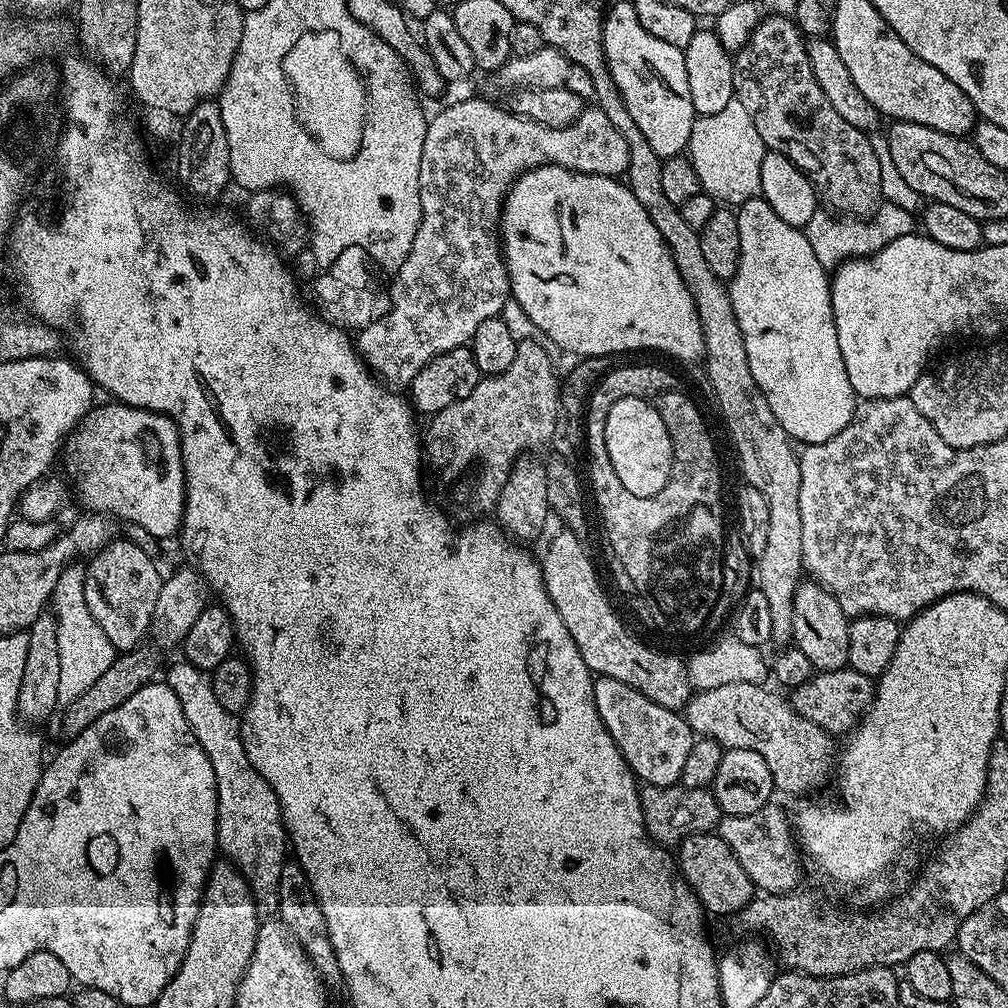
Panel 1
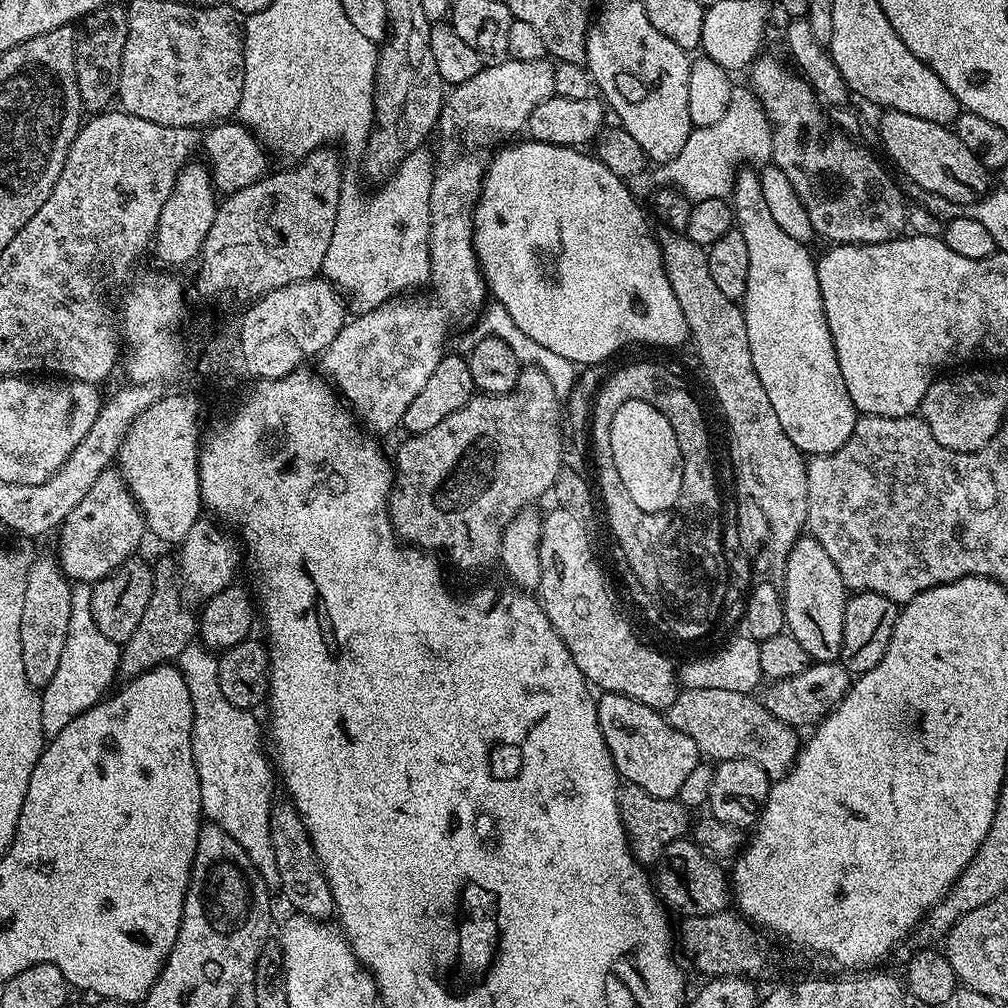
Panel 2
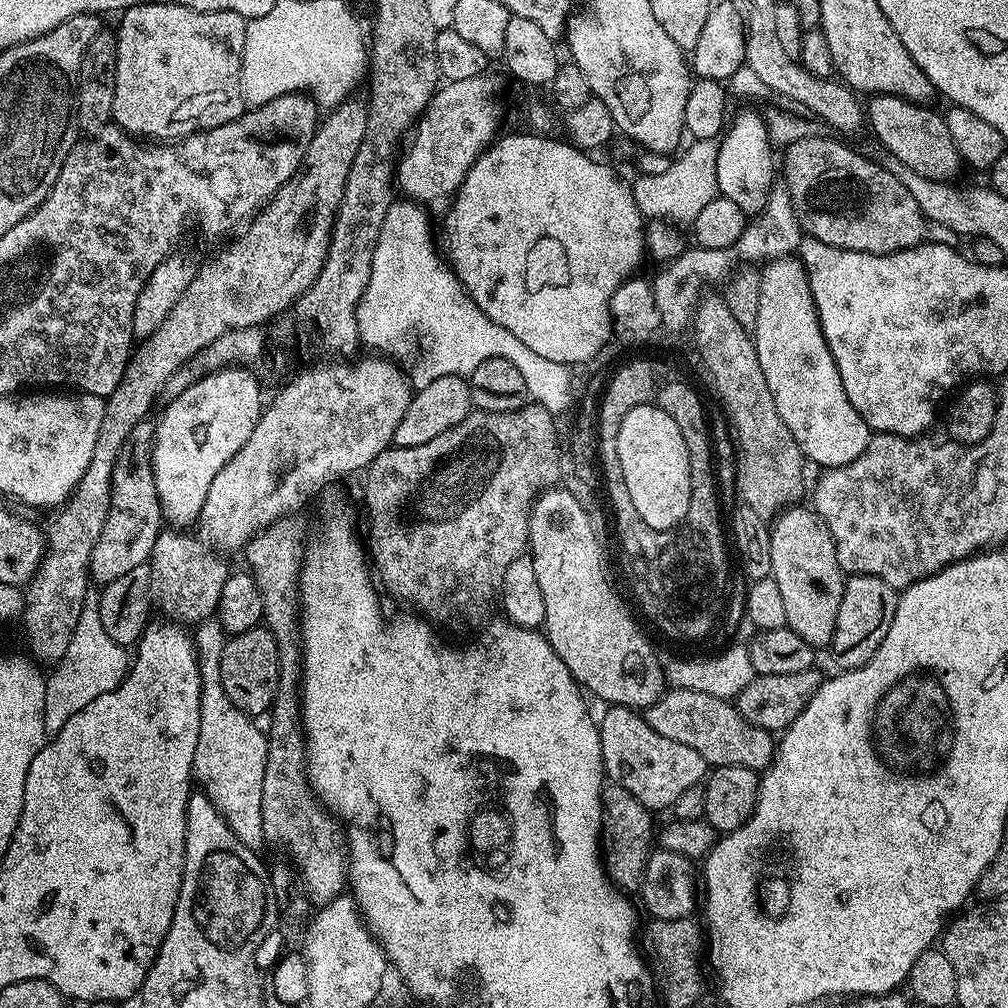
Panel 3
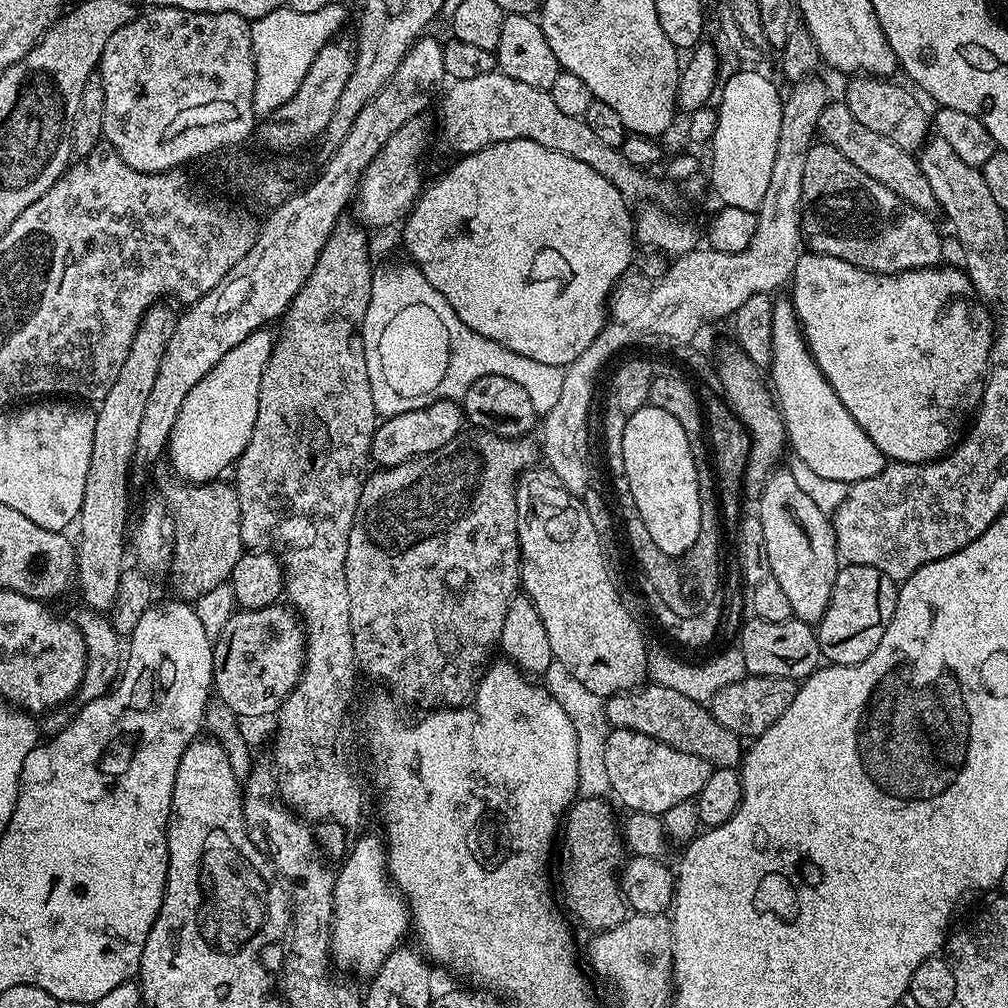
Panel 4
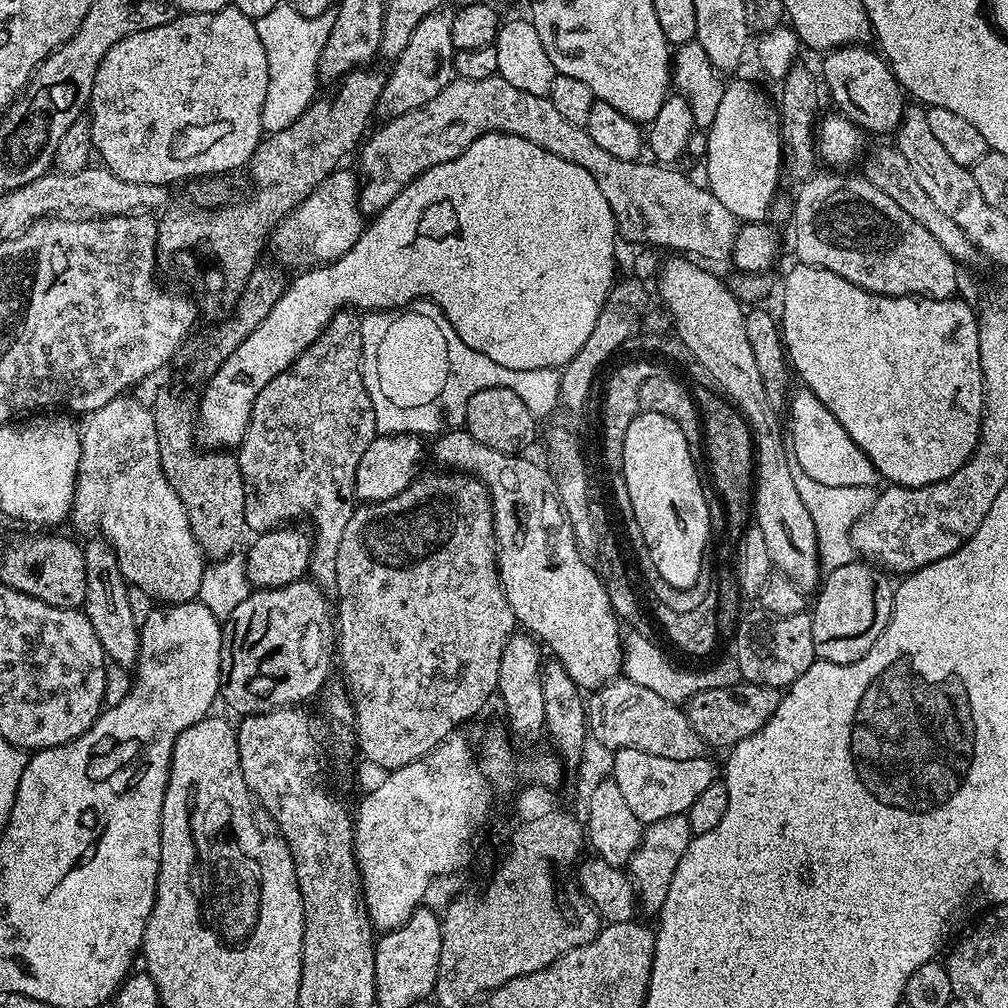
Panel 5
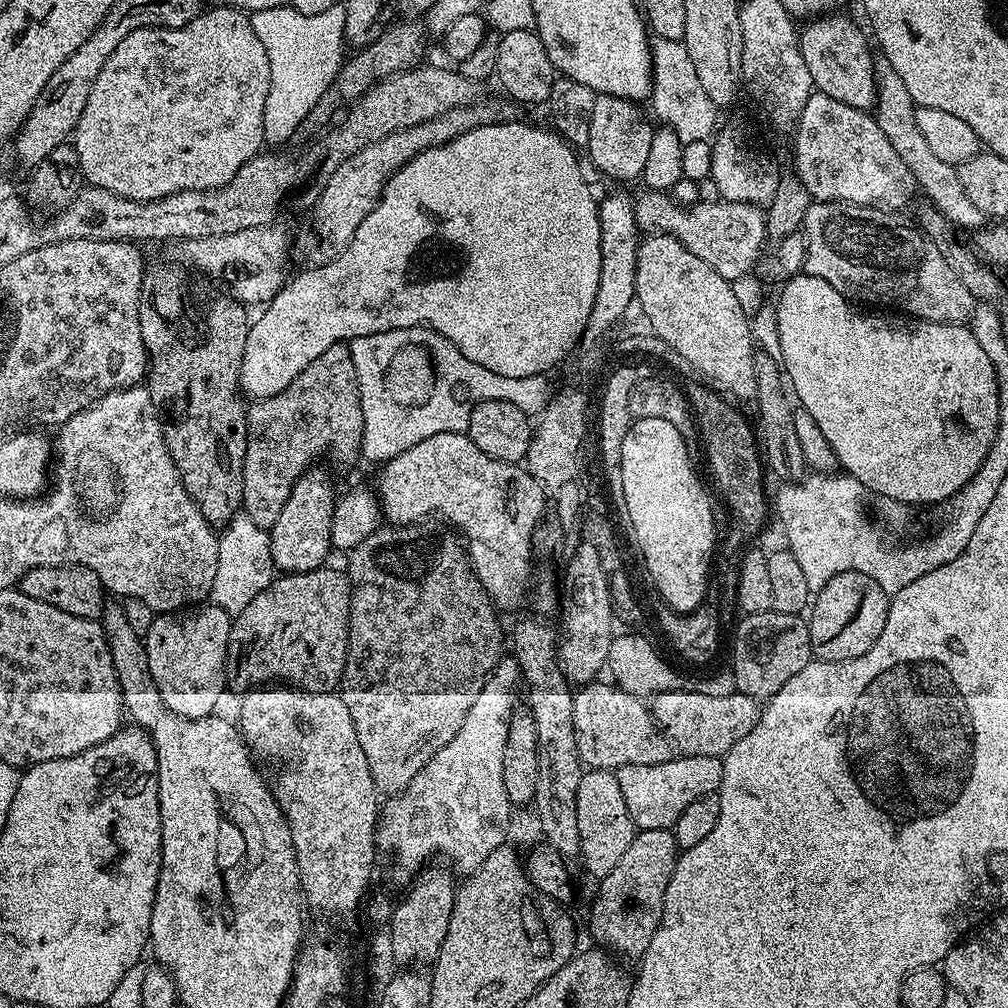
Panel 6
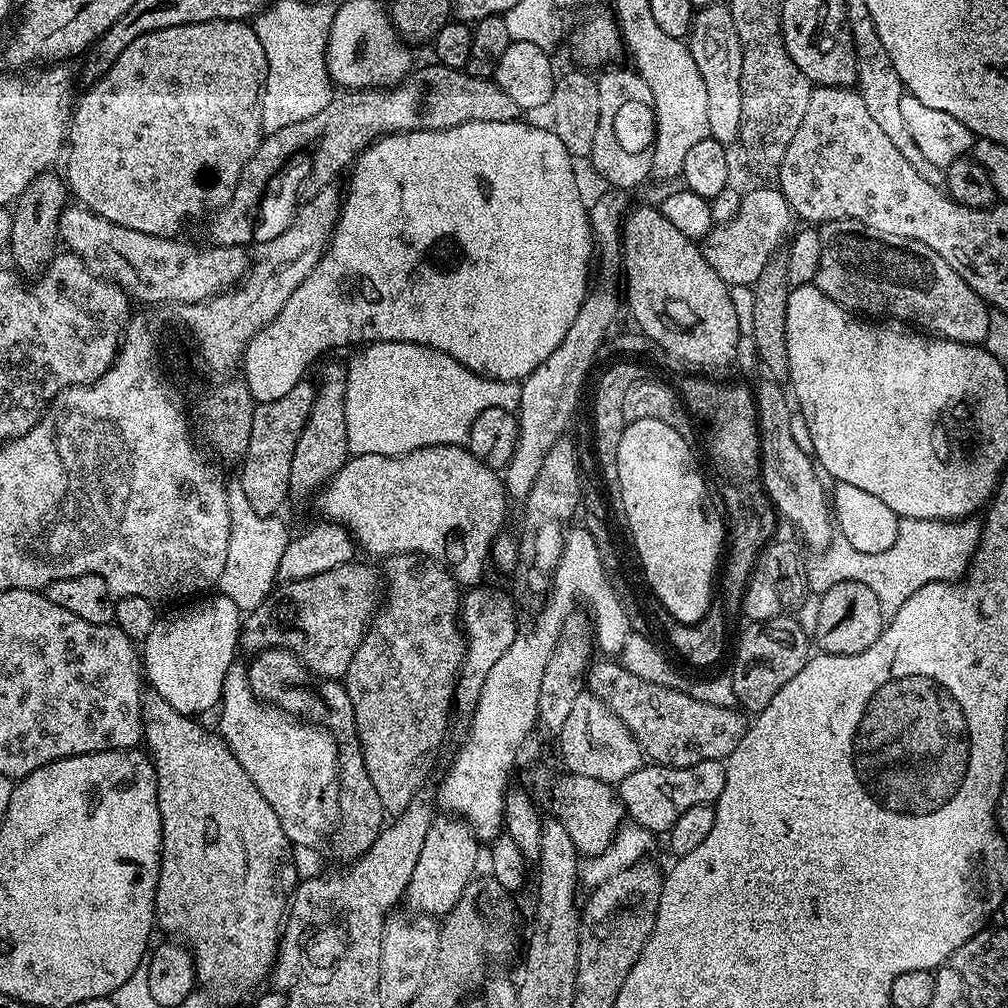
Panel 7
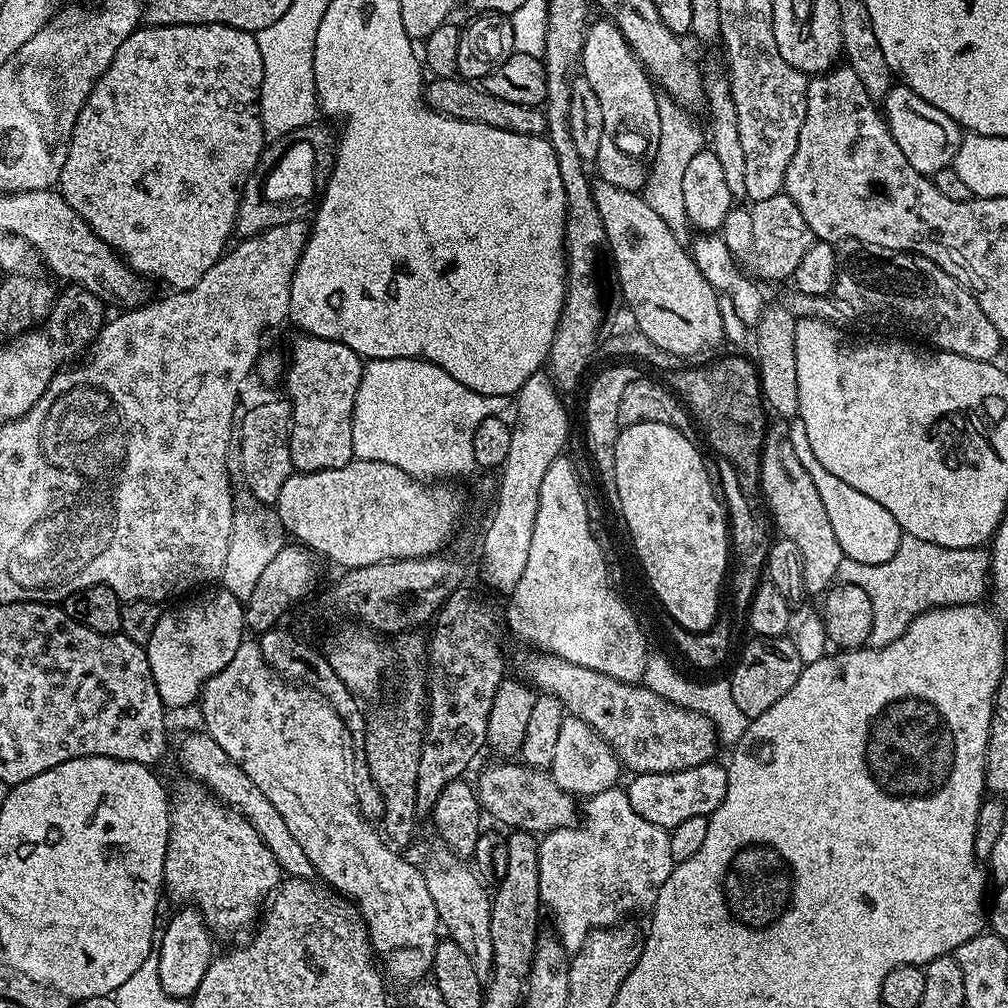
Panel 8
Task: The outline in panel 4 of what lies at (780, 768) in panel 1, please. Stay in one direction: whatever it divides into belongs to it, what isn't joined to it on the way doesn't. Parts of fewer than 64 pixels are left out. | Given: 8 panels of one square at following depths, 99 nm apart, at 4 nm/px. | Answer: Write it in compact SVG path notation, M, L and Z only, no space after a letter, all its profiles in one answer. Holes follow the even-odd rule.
M648 682L639 690L619 692L616 696L607 697L605 714L612 728L638 730L638 734L666 742L666 746L674 746L674 750L698 754L715 767L736 768L741 763L741 737L726 730L726 726L714 719L701 701L686 698L686 694L678 694L678 690Z

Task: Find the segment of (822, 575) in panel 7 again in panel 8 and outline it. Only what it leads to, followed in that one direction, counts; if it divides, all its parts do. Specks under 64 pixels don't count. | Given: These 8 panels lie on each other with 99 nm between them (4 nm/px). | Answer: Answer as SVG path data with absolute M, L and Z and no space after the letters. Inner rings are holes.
M903 535L892 560L881 565L866 565L846 558L838 566L836 580L841 584L862 586L862 590L866 590L874 610L868 644L874 648L884 648L897 640L916 616L931 608L983 601L990 588L990 552L984 546L947 548L922 538Z

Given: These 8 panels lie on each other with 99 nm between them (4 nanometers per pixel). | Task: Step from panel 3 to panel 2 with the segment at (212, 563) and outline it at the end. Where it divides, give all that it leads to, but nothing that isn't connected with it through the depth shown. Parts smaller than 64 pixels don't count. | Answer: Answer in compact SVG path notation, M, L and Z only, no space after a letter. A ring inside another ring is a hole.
M164 560L154 568L152 593L150 602L146 602L146 610L142 614L142 622L138 622L138 630L130 634L120 650L119 675L124 678L140 676L160 664L172 664L190 646L198 636L198 616L187 608L185 597L178 583L178 572L168 560Z

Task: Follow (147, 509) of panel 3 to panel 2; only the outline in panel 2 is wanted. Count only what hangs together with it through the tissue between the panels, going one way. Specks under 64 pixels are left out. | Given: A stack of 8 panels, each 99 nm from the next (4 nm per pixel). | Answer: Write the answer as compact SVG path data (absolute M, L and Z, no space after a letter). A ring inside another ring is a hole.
M108 467L102 470L102 474L99 474L98 478L95 479L94 486L87 491L86 498L82 499L82 502L79 502L78 506L70 511L69 516L58 529L58 535L60 535L60 552L58 551L60 568L69 581L93 585L137 555L136 547L143 542L144 532L146 536L144 514L140 510L140 505L136 503L136 497L128 489L127 480L120 475L119 467Z

